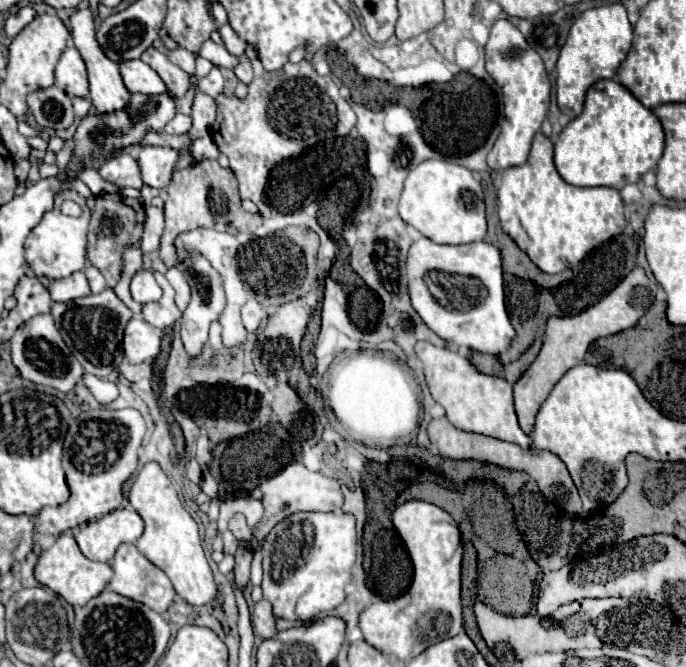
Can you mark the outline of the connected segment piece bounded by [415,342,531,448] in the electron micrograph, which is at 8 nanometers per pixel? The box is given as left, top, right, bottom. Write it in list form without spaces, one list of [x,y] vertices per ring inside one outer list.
[[[417,342],[415,352],[423,362],[423,372],[431,396],[435,398],[435,402],[439,402],[445,408],[447,418],[453,426],[467,432],[477,432],[483,436],[515,442],[523,448],[531,446],[529,434],[525,434],[517,422],[511,382],[499,376],[477,372],[477,368],[473,368],[473,364],[469,362],[469,358],[449,350],[447,346],[441,348],[441,346],[433,346],[431,342]]]

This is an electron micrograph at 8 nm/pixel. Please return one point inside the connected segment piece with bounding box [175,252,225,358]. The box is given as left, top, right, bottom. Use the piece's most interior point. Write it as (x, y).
(207, 302)

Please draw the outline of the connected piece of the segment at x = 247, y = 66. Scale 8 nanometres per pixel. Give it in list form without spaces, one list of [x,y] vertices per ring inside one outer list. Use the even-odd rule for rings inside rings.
[[[245,54],[239,56],[239,64],[235,66],[235,74],[237,74],[237,78],[239,78],[241,82],[245,82],[245,84],[251,82],[251,78],[253,78],[253,68],[251,68],[251,62],[249,62],[249,58],[247,58]]]

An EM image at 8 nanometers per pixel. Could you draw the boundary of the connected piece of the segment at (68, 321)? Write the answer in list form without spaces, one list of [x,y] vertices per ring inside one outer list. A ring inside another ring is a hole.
[[[105,288],[101,294],[89,294],[71,302],[55,302],[51,306],[51,316],[61,332],[61,338],[73,352],[73,356],[81,362],[85,372],[95,376],[107,376],[113,370],[113,356],[123,340],[125,324],[131,320],[133,312],[121,302],[121,298]]]

